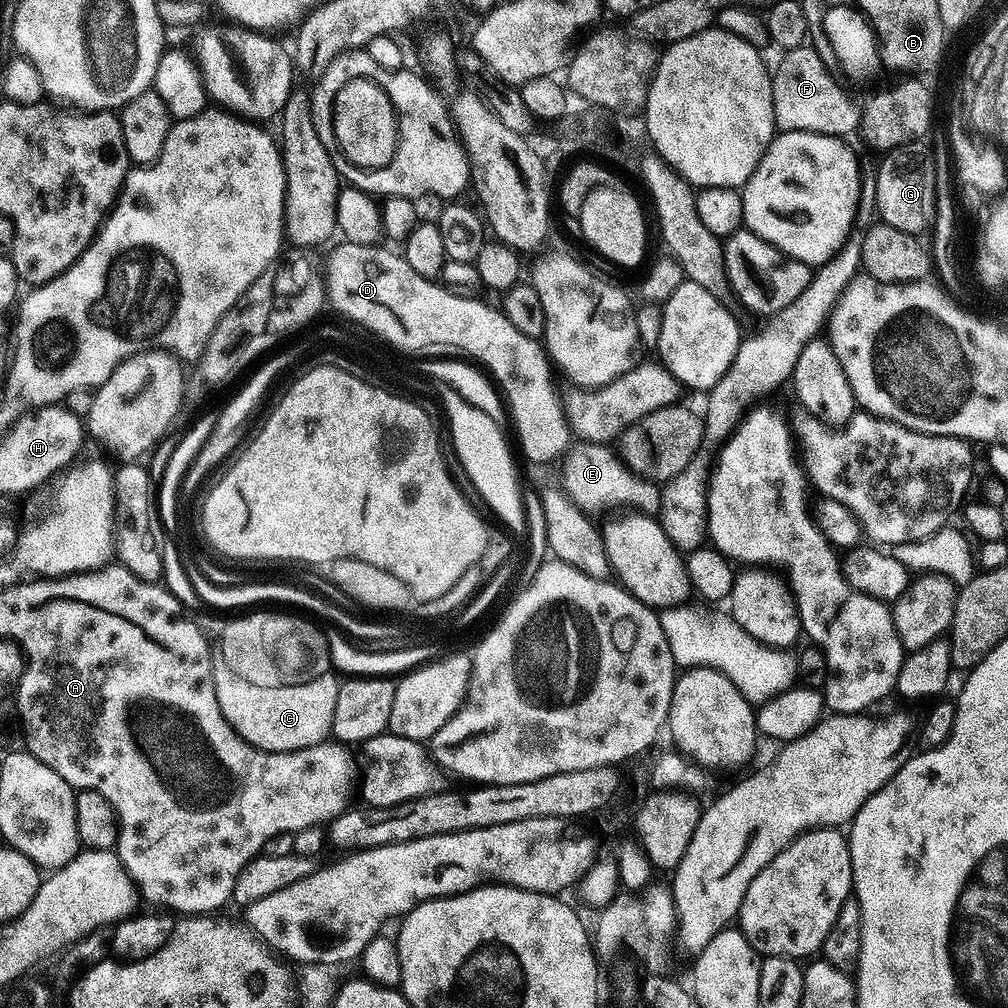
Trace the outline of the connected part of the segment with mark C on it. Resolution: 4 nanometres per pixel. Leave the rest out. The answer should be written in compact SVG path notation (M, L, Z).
M219 658L213 659L212 673L214 674L214 694L218 698L218 706L230 722L230 726L246 743L264 752L293 752L309 748L315 744L325 743L329 739L334 718L334 702L338 702L338 690L341 681L335 675L326 675L316 680L316 683L304 685L299 688L279 687L278 690L270 690L269 687L253 687L253 684L244 683L232 669Z

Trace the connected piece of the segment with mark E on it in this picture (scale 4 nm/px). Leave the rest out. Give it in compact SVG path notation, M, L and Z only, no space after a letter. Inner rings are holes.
M591 442L573 443L567 449L564 462L563 491L584 512L597 514L607 508L624 508L620 510L643 510L652 514L660 507L660 491L655 483L637 476L607 443ZM576 444L576 445L575 445Z

